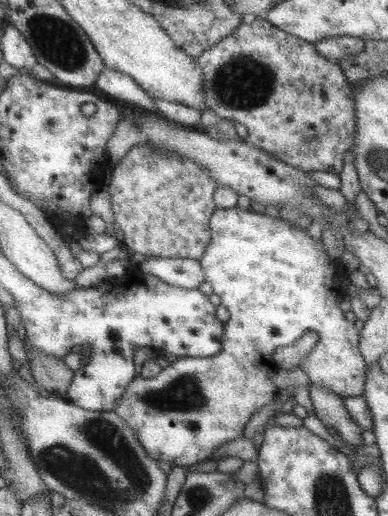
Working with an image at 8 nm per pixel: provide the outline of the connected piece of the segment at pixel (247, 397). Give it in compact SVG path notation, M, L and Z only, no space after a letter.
M238 204L228 209L216 208L210 218L211 240L207 244L206 251L199 260L201 268L205 275L205 281L210 283L213 292L220 296L221 304L225 305L230 313L230 319L225 323L224 335L223 335L223 350L218 352L218 355L213 357L198 357L192 358L182 356L178 360L170 361L168 367L164 367L161 373L158 373L152 378L135 377L133 381L126 388L124 396L116 404L115 413L118 414L120 419L126 421L126 425L134 431L134 435L138 437L138 441L144 446L147 454L158 461L169 461L170 464L178 464L185 466L192 466L198 464L201 461L210 459L211 453L217 445L224 442L234 441L234 439L243 438L244 430L248 421L253 417L255 413L258 413L260 409L268 406L274 396L277 395L277 389L273 387L270 382L270 369L273 367L274 349L276 347L285 347L294 344L298 341L304 333L308 331L316 331L319 335L319 340L314 349L308 353L306 358L301 361L298 369L304 371L310 381L310 385L316 387L328 387L332 393L340 395L342 398L350 398L355 396L363 396L364 385L366 382L366 369L367 364L362 358L362 353L359 350L359 337L360 332L356 328L354 322L349 321L344 316L344 312L339 306L340 298L346 295L345 289L345 276L347 275L343 270L339 261L332 262L328 258L326 247L322 240L317 242L313 239L308 230L294 226L282 217L276 217L272 219L267 214L257 213L252 208L244 209Z

